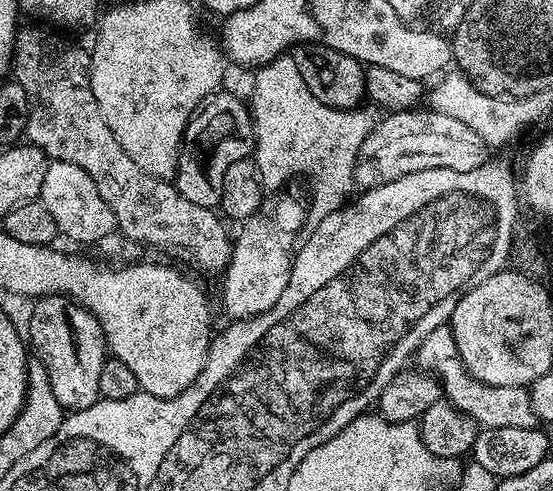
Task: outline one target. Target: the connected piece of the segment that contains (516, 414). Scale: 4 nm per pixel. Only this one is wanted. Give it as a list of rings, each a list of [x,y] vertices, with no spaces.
[[[443,322],[426,334],[417,350],[417,360],[420,369],[440,378],[442,391],[448,403],[454,405],[459,412],[465,413],[480,427],[517,426],[518,429],[534,427],[535,415],[532,410],[530,391],[524,385],[517,387],[489,386],[487,383],[473,379],[464,363],[461,362],[450,323]]]

